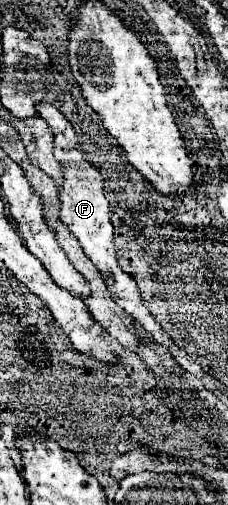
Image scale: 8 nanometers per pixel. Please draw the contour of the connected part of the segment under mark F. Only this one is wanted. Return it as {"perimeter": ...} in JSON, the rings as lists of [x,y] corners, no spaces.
{"perimeter":[[[39,104],[37,106],[37,114],[49,124],[49,128],[53,130],[55,136],[55,158],[61,162],[63,166],[63,188],[59,192],[59,200],[61,200],[61,220],[71,228],[71,232],[77,236],[79,244],[83,246],[85,254],[91,258],[91,262],[95,262],[95,266],[99,268],[99,272],[105,276],[107,284],[109,284],[109,292],[113,292],[113,296],[117,298],[117,304],[131,316],[135,318],[159,344],[163,344],[165,348],[169,348],[169,352],[175,352],[175,342],[173,338],[161,328],[161,324],[153,318],[153,314],[147,310],[147,306],[143,304],[143,300],[139,298],[135,280],[125,274],[115,258],[115,244],[113,244],[113,224],[111,224],[111,214],[109,214],[109,204],[105,198],[105,188],[103,188],[103,178],[99,174],[99,170],[87,160],[87,154],[83,152],[79,138],[71,126],[71,122],[51,104]]]}

